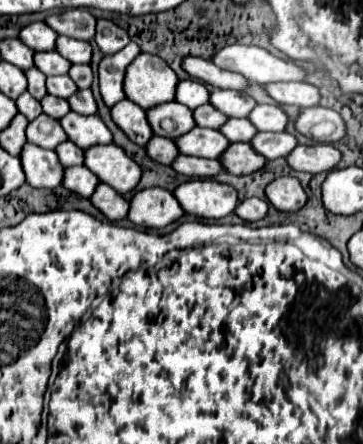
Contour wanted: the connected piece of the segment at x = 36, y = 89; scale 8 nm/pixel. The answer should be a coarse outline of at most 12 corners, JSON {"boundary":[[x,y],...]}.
{"boundary":[[37,67],[25,75],[29,79],[27,91],[37,101],[47,95],[45,77]]}

